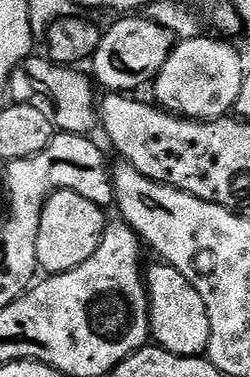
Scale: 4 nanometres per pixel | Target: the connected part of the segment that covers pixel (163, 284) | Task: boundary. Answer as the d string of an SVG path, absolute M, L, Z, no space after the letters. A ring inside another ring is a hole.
M157 263L145 270L146 289L150 292L150 331L153 340L163 349L181 357L200 357L210 348L208 307L200 299L200 291L171 265Z

